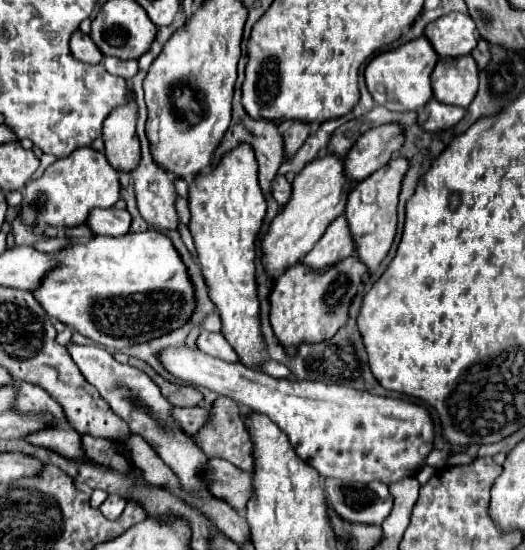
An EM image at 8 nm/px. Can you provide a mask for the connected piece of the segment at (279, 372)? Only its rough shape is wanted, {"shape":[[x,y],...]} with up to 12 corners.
{"shape":[[271,359],[263,364],[262,372],[274,378],[289,378],[286,366]]}

